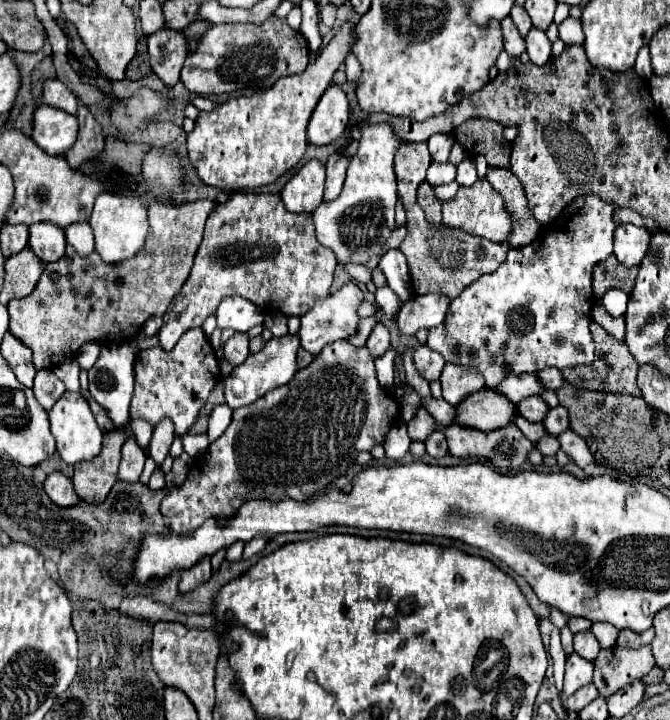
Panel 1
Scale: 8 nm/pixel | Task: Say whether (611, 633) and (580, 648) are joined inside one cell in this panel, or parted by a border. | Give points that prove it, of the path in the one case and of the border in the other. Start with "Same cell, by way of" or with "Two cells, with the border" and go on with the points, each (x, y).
Two cells, with the border (591, 629), (591, 632), (595, 635), (595, 638), (597, 639), (597, 642), (601, 645), (602, 649)

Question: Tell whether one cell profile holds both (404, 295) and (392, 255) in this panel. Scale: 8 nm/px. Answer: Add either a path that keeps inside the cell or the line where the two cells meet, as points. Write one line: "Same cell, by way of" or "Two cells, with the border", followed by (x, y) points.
Same cell, by way of (401, 290)

